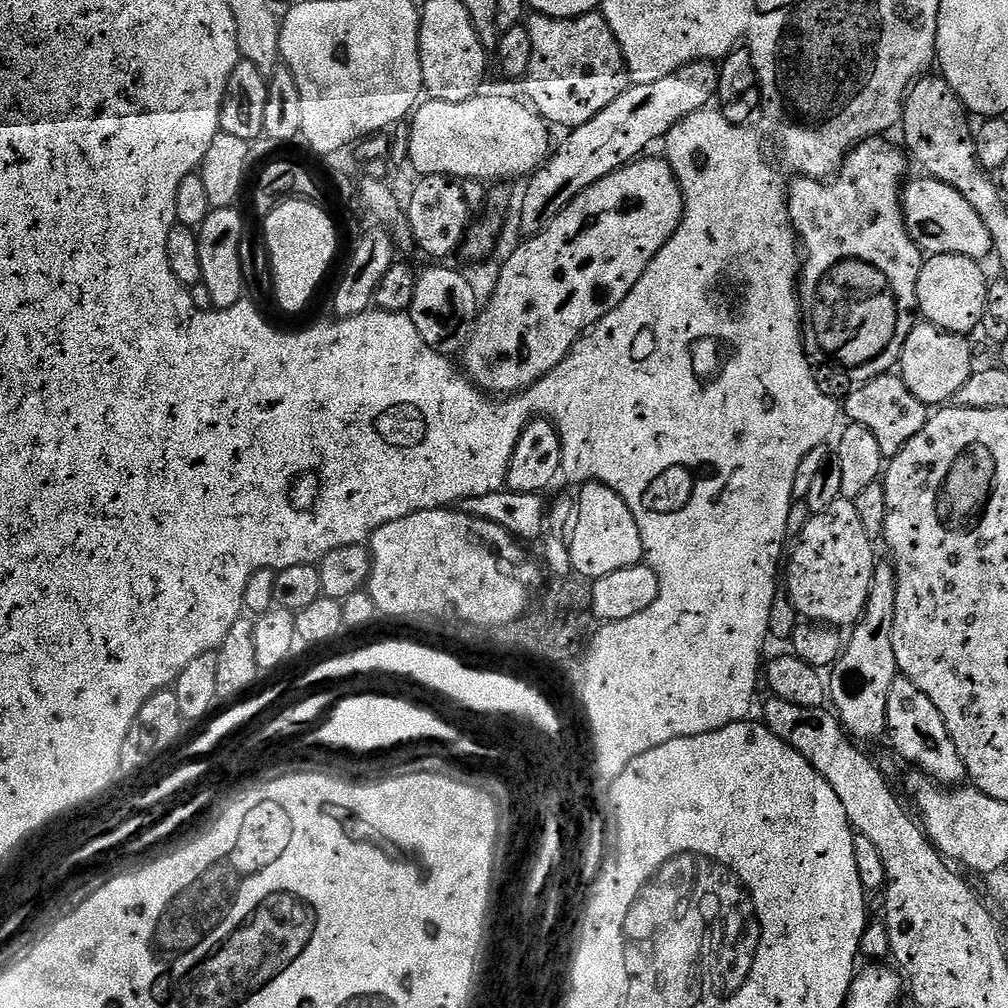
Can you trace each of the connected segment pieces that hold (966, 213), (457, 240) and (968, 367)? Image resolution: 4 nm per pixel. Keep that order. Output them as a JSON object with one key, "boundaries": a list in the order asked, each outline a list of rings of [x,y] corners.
{"boundaries":[[[[913,179],[905,187],[902,197],[904,221],[908,227],[908,233],[913,242],[919,246],[921,253],[928,256],[965,256],[971,260],[987,261],[987,256],[993,255],[990,230],[986,230],[986,226],[983,224],[982,218],[978,218],[974,206],[970,206],[970,202],[966,202],[966,198],[962,198],[962,194],[958,194],[958,190],[946,186],[941,180],[923,179],[916,181]]],[[[422,176],[415,181],[412,188],[412,197],[406,200],[406,215],[410,230],[413,232],[415,247],[424,251],[426,255],[433,256],[433,261],[444,262],[447,256],[461,251],[464,237],[468,235],[470,227],[470,213],[464,197],[464,185],[455,179],[446,176]]],[[[917,323],[906,338],[906,346],[902,346],[898,365],[898,375],[910,394],[929,406],[944,406],[955,401],[958,390],[966,386],[974,371],[970,341],[968,336],[947,332],[930,323]]]]}

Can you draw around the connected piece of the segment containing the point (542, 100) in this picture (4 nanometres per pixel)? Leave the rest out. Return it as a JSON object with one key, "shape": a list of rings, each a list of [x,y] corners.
{"shape":[[[599,11],[587,12],[585,16],[572,16],[569,20],[554,20],[551,16],[532,14],[527,17],[526,27],[532,47],[530,70],[526,77],[527,99],[549,125],[556,127],[557,124],[563,130],[586,126],[590,118],[602,114],[602,110],[606,110],[610,102],[614,102],[630,87],[628,67],[620,44],[614,38],[606,18]]]}

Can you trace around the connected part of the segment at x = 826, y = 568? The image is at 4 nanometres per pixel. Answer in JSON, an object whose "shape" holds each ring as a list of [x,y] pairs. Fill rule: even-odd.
{"shape":[[[841,498],[824,512],[809,515],[795,544],[792,561],[786,564],[786,595],[791,598],[797,613],[805,621],[836,630],[848,630],[859,624],[878,557],[872,549],[873,537],[866,534],[866,526],[862,526],[862,518],[858,518],[855,503]]]}

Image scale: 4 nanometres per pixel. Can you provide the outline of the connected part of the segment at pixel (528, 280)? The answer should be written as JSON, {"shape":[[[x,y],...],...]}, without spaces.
{"shape":[[[648,159],[634,160],[624,168],[618,169],[614,174],[594,182],[594,186],[590,186],[585,192],[578,194],[578,198],[574,198],[574,202],[570,202],[570,206],[566,206],[566,210],[562,210],[562,214],[558,214],[558,218],[554,218],[550,222],[550,226],[546,226],[546,230],[525,239],[523,241],[525,244],[521,248],[516,248],[509,254],[508,261],[505,262],[504,269],[501,270],[500,277],[496,280],[496,289],[493,290],[488,305],[485,308],[483,305],[476,322],[476,329],[473,330],[472,336],[468,339],[468,346],[462,353],[463,371],[477,388],[488,394],[493,394],[492,392],[515,394],[530,388],[534,382],[538,382],[543,376],[548,375],[550,370],[557,368],[562,362],[562,358],[566,358],[568,351],[580,341],[581,336],[595,328],[606,313],[617,308],[626,298],[626,294],[630,294],[630,290],[634,290],[636,283],[643,276],[648,275],[650,262],[654,262],[658,250],[662,250],[662,246],[666,246],[666,242],[670,242],[670,238],[678,230],[680,220],[684,217],[684,195],[680,193],[680,184],[672,173],[672,167],[668,165],[667,159]]]}

